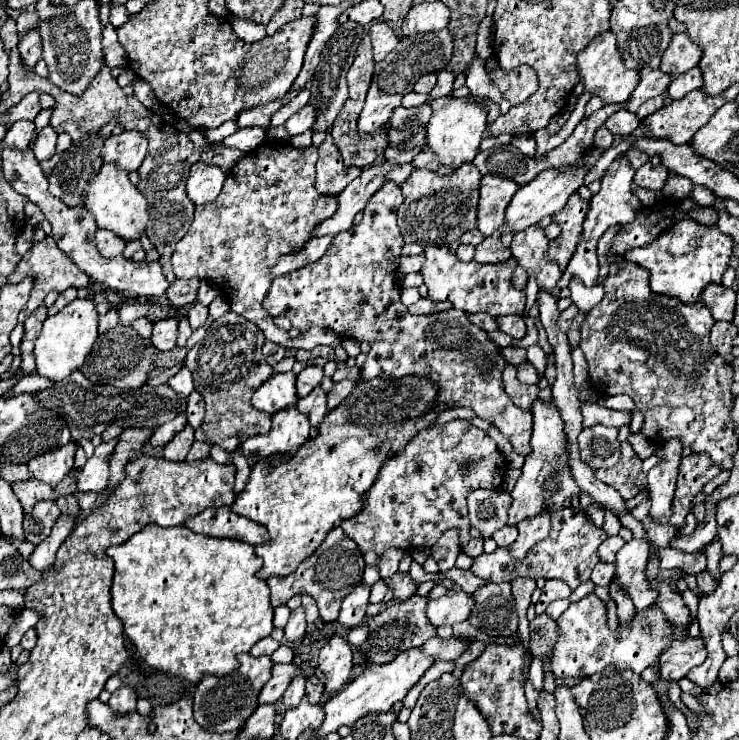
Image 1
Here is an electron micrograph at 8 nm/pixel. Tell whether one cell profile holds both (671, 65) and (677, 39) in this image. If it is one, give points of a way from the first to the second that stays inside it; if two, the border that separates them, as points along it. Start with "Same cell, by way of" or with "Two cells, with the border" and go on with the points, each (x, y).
Same cell, by way of (677, 53)

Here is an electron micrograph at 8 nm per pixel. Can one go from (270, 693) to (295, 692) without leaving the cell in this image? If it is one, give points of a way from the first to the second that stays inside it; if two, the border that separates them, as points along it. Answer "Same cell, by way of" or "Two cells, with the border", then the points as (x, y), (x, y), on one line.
Two cells, with the border (282, 699), (284, 692), (286, 692), (286, 690), (290, 687), (292, 676), (304, 675), (307, 679)

